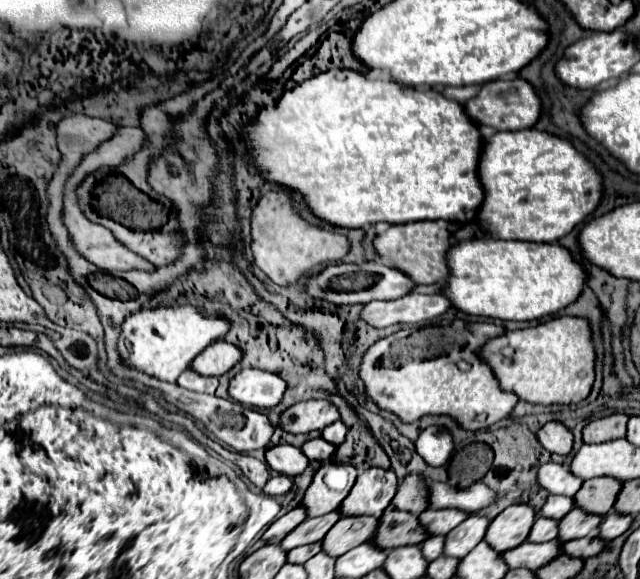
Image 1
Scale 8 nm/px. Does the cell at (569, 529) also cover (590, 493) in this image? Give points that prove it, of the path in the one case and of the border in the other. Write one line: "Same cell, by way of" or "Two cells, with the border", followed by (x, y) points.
Two cells, with the border (577, 506), (580, 509), (583, 509), (585, 512), (595, 513), (596, 515), (604, 516)

